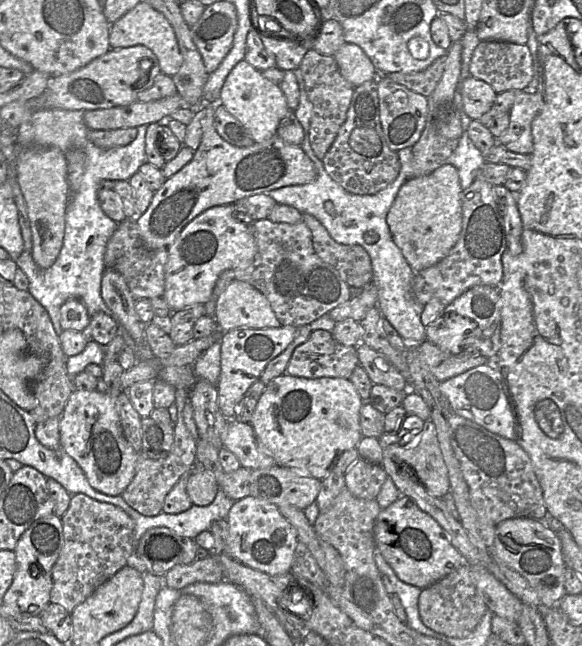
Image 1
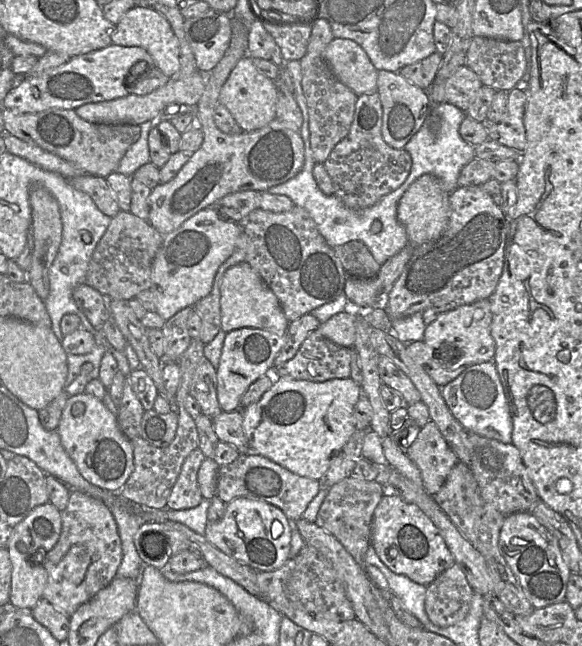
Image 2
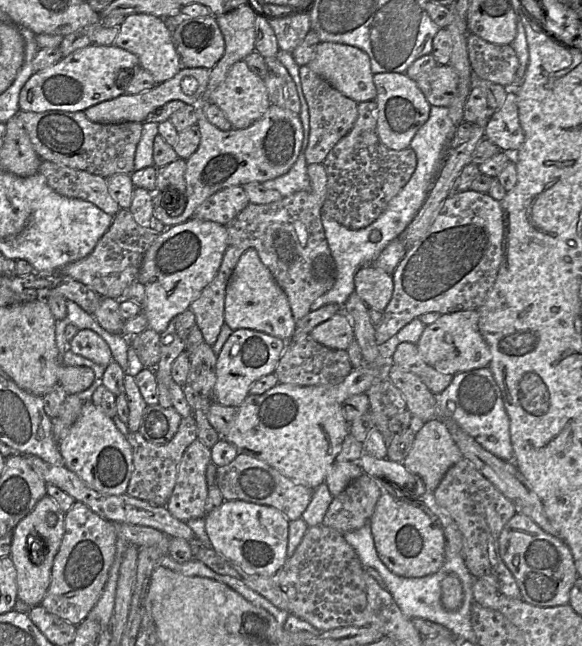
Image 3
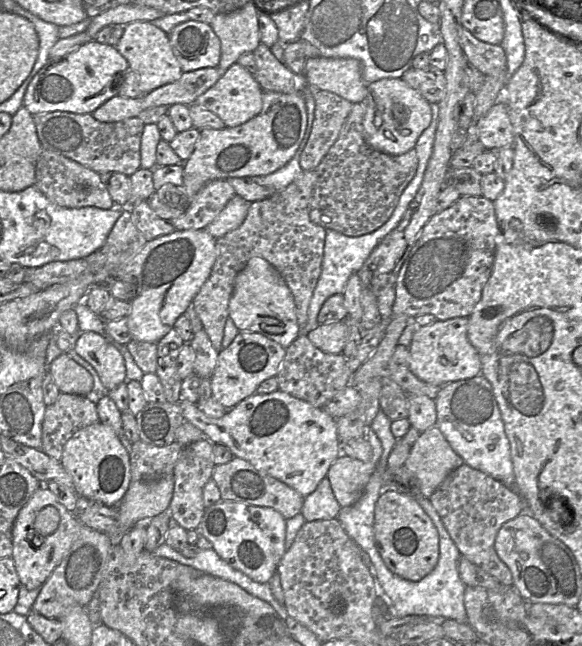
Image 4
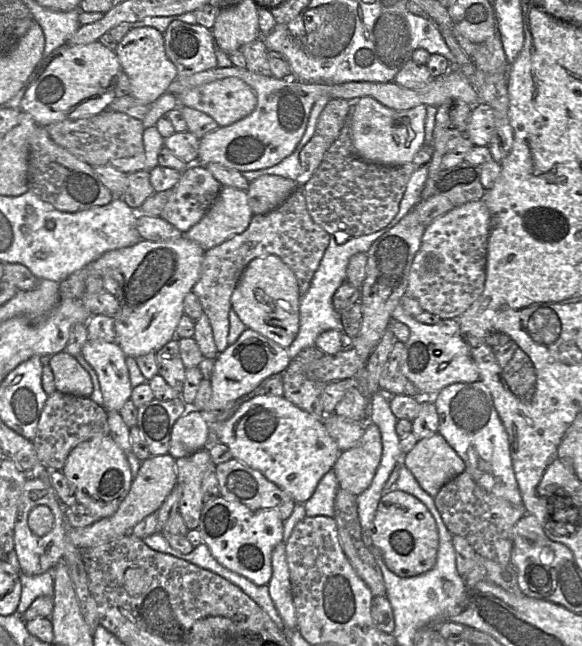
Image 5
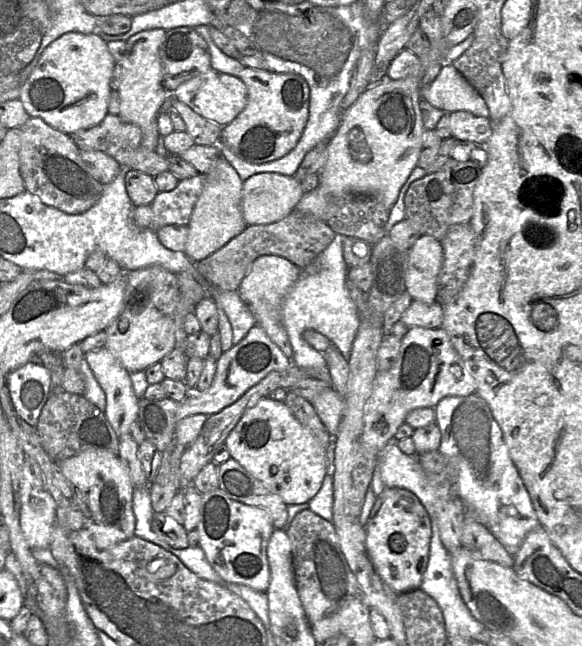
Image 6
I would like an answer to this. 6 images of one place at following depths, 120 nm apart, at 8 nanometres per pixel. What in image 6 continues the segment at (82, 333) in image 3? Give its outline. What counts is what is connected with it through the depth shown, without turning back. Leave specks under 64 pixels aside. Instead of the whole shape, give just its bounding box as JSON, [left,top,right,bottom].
[84,347,139,436]

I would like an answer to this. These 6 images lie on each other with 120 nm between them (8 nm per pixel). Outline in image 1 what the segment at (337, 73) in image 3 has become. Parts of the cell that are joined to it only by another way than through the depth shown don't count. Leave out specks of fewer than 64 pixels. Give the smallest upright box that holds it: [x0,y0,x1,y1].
[333,42,380,87]

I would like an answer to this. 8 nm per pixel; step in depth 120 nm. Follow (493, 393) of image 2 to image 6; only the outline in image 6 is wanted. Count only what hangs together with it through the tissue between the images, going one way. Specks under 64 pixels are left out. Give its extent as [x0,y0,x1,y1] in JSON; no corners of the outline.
[435,393,541,557]

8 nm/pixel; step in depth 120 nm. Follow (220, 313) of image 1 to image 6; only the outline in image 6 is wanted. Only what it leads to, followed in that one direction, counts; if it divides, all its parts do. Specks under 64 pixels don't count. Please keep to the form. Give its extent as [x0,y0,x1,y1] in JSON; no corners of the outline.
[238,255,301,365]

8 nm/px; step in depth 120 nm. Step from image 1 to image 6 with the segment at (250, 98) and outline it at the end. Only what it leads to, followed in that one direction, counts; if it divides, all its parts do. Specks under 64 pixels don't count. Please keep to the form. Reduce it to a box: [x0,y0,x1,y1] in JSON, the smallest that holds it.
[169,68,248,127]

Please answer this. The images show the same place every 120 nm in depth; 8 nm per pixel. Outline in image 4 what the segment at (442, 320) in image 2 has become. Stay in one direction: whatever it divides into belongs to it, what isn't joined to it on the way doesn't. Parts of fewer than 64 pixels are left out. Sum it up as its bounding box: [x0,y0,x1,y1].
[409,317,480,386]

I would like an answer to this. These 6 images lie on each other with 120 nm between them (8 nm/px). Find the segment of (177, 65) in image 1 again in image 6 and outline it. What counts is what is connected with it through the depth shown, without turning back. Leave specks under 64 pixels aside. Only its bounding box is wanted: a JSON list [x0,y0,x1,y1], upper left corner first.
[118,28,172,151]

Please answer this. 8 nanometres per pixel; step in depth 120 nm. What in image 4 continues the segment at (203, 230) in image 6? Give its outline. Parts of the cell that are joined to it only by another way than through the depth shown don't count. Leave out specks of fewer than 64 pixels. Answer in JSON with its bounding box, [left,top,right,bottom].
[205,195,251,239]

